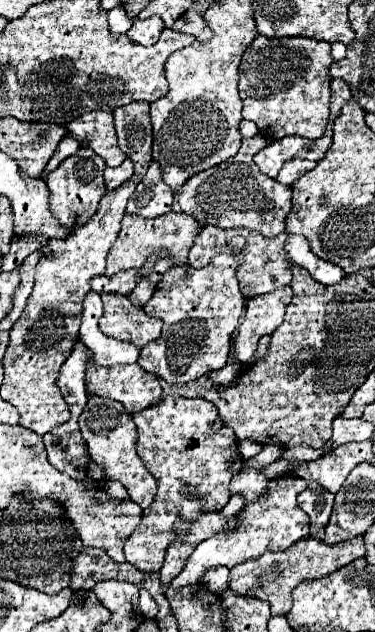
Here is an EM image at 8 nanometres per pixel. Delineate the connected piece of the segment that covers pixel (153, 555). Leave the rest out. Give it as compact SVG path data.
M168 395L158 405L152 405L144 411L134 413L134 423L136 423L136 431L138 431L138 441L136 441L138 455L158 483L158 491L156 491L152 505L148 509L144 509L140 525L128 537L126 547L124 547L126 561L136 565L144 573L160 571L160 567L164 563L166 547L174 541L172 529L174 529L174 521L178 517L196 519L200 513L220 511L230 499L228 483L230 483L232 475L238 473L242 459L240 459L238 441L236 441L232 427L224 425L220 429L214 429L212 421L216 417L218 417L218 411L210 401L206 401L206 399L184 399L178 395Z

